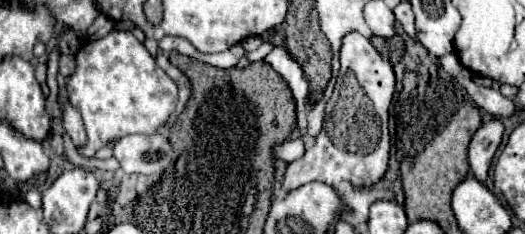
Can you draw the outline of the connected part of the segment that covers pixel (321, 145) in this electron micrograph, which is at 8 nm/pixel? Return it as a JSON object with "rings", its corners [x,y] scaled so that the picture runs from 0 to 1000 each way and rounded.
{"rings":[[[667,137],[648,214],[648,325],[636,385],[640,427],[629,427],[621,462],[617,538],[602,581],[598,624],[587,632],[575,675],[549,701],[537,803],[560,812],[587,778],[644,795],[651,769],[697,803],[716,786],[739,718],[739,462],[747,436],[750,359],[754,333],[747,274],[728,256],[705,171],[682,137]]]}

